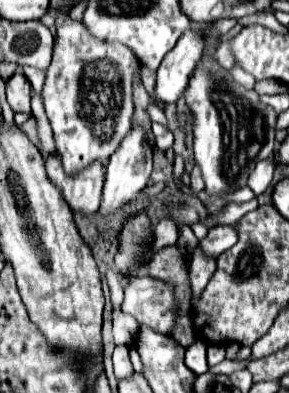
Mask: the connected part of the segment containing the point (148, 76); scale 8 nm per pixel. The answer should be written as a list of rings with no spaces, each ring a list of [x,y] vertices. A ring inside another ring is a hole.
[[[141,64],[141,80],[143,82],[143,85],[150,95],[150,98],[160,106],[160,108],[164,108],[164,104],[160,104],[160,102],[157,102],[156,98],[153,95],[155,83],[156,83],[156,72],[150,70],[147,66],[144,66],[144,64]]]

